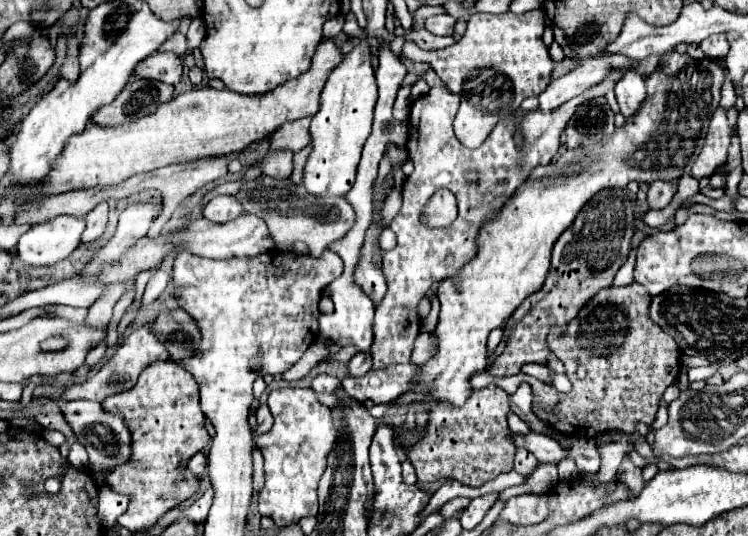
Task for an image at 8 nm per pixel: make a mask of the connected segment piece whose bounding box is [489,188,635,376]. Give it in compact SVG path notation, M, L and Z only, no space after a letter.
M627 188L601 190L597 192L577 214L573 224L557 238L551 256L551 268L545 278L545 284L527 298L505 326L509 342L495 364L489 368L493 376L513 376L521 372L521 366L527 362L545 364L551 350L547 348L547 334L553 326L565 328L571 318L595 296L599 290L609 288L621 264L627 260L629 244L635 234L635 206Z

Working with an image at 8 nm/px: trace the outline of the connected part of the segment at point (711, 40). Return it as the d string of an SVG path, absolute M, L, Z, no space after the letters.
M713 34L701 42L701 48L709 58L723 58L729 52L729 42L725 34Z

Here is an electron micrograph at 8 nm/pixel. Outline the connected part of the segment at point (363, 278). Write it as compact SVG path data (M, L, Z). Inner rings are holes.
M375 212L375 220L373 220L373 226L367 230L367 238L365 238L365 246L363 246L363 258L355 270L355 280L361 284L361 288L371 300L375 306L378 306L387 292L387 284L385 284L385 278L383 278L383 272L379 266L375 266L371 262L373 258L373 252L375 252L375 246L377 244L377 238L381 234L383 228L377 228L377 220L381 218L379 212Z

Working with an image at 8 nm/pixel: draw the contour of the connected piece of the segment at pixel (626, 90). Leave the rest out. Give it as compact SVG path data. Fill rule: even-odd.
M625 72L625 76L615 86L615 96L617 96L617 102L619 102L621 114L625 118L633 116L647 98L643 76L637 74L637 72Z

